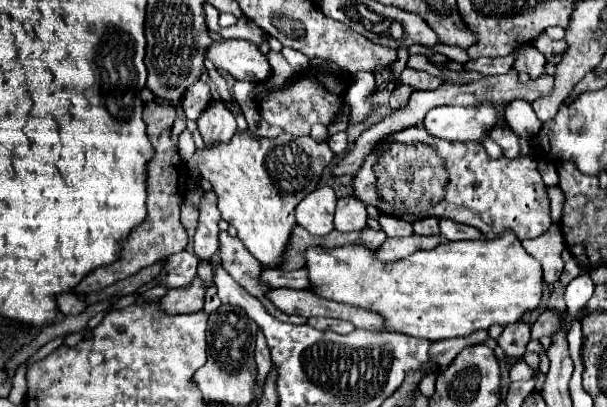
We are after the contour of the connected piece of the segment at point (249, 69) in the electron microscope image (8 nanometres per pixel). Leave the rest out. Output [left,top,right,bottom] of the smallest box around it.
[205,39,271,81]

